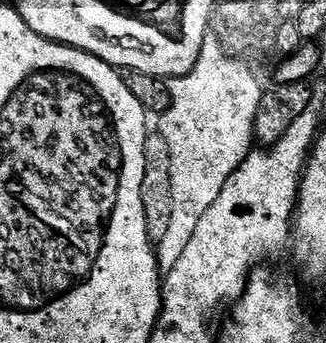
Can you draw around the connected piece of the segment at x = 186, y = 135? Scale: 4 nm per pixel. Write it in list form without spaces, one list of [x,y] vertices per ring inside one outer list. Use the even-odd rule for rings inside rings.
[[[211,34],[203,43],[197,66],[193,66],[189,74],[176,76],[170,81],[171,105],[161,116],[161,134],[165,142],[169,142],[169,154],[173,154],[173,222],[169,222],[169,230],[157,244],[159,267],[164,273],[171,272],[173,266],[177,266],[181,254],[193,239],[197,222],[201,222],[205,210],[217,202],[221,190],[225,190],[225,182],[229,182],[237,166],[241,166],[244,158],[253,151],[255,119],[265,88],[259,85],[258,78],[243,64],[246,63],[242,59],[232,56],[224,48],[218,35]]]

